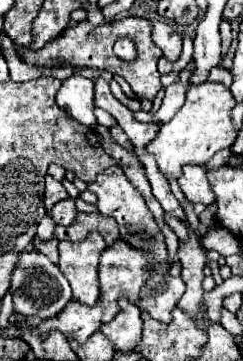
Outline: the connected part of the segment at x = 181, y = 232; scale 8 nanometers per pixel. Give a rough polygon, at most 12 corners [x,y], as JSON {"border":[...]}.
{"border":[[165,215],[165,221],[181,241],[189,239],[187,229],[179,219]]}

